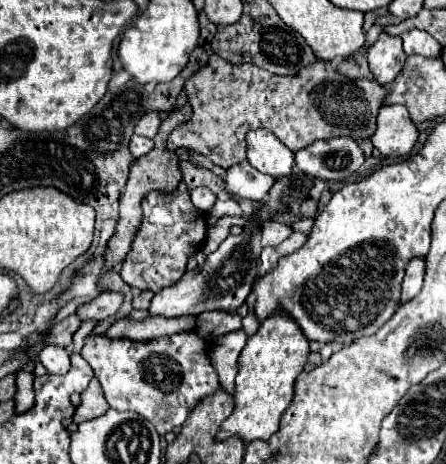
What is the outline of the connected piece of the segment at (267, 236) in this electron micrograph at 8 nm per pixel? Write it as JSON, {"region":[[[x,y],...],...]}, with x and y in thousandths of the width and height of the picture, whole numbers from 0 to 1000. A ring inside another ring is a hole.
{"region":[[[623,476],[587,481],[587,528],[592,532],[628,528],[637,515],[650,511],[650,502],[655,502],[650,485],[637,485],[637,481],[623,481]]]}

